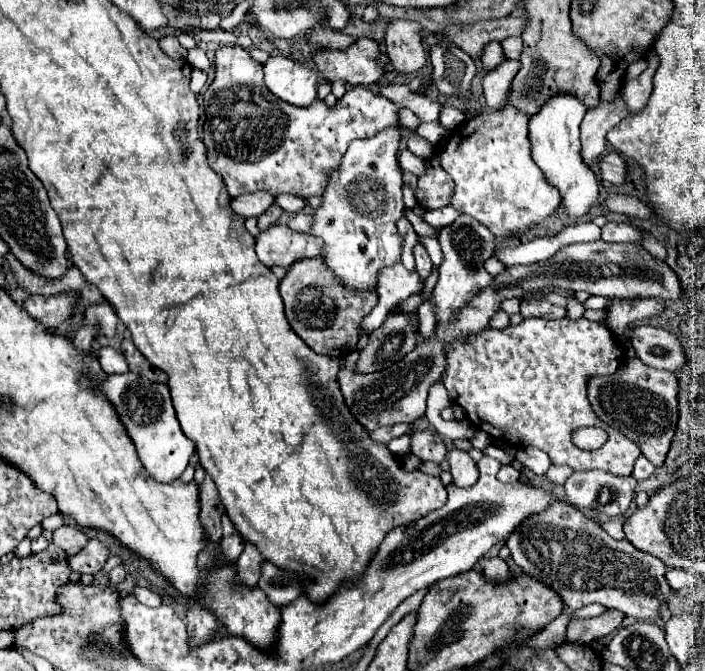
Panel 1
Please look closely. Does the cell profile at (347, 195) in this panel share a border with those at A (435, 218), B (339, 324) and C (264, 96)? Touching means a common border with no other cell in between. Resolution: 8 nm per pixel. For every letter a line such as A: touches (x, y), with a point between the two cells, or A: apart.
A: apart
B: touches (341, 282)
C: touches (345, 153)

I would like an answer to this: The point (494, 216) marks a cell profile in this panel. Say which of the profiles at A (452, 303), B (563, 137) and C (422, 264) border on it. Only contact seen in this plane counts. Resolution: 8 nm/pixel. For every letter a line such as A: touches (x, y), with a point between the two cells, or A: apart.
A: touches (480, 222)
B: touches (537, 165)
C: apart

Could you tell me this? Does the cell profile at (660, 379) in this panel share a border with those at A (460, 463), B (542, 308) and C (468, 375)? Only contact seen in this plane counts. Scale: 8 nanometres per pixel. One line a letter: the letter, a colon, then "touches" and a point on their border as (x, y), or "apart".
A: apart
B: apart
C: touches (600, 417)

